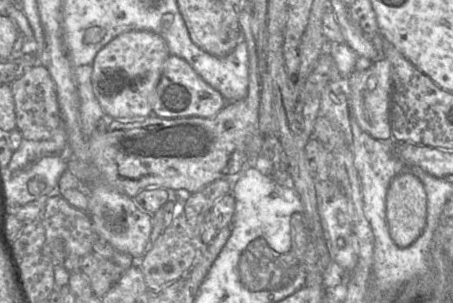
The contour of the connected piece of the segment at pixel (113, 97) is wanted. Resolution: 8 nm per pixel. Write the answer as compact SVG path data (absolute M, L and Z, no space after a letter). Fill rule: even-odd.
M150 31L125 32L104 46L94 59L91 81L95 97L105 114L123 119L151 116L153 96L162 75L163 64L170 55L165 39Z

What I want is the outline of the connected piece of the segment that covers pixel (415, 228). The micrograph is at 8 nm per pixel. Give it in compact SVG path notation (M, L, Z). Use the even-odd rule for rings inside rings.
M410 172L393 178L386 196L389 233L396 245L410 246L426 225L427 195L423 183Z

